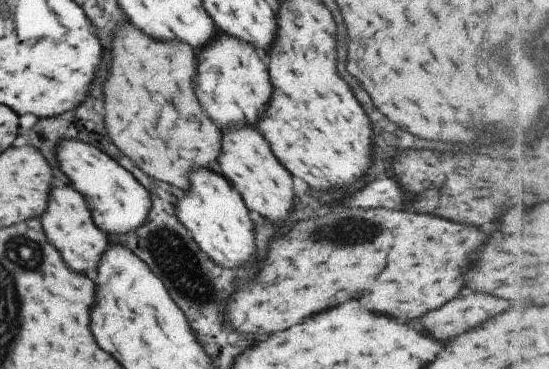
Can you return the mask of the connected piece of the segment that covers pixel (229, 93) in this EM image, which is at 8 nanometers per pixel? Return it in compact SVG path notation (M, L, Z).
M219 31L217 39L213 39L199 53L199 67L195 77L195 91L199 103L211 121L217 121L221 127L235 125L254 125L267 111L271 99L271 81L267 73L267 65L261 61L251 45L243 45L235 41L231 35Z

